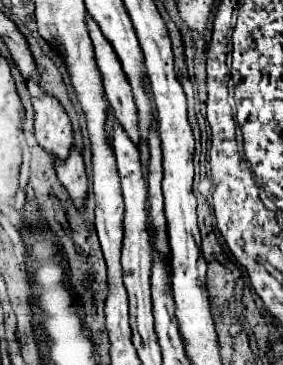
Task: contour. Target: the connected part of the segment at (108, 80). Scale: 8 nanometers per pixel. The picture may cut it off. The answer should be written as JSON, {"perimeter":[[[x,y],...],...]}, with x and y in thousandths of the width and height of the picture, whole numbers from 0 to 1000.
{"perimeter":[[[307,47],[307,74],[314,74],[329,129],[336,129],[336,167],[357,195],[357,211],[364,211],[371,266],[399,299],[406,326],[449,364],[449,375],[491,403],[498,370],[491,370],[491,348],[484,348],[484,293],[477,293],[477,271],[463,260],[463,233],[449,227],[449,205],[442,205],[392,118],[364,101],[364,90],[350,85],[350,68],[322,47]]]}

